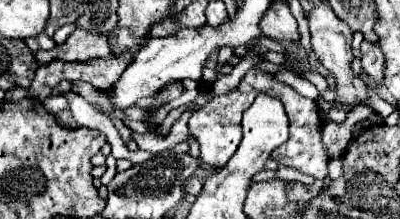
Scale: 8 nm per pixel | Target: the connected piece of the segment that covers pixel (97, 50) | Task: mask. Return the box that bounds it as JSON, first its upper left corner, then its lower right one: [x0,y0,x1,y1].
[34,29,110,65]

